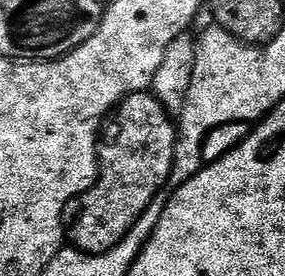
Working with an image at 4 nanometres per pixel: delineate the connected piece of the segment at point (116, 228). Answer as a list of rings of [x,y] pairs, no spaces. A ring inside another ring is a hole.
[[[135,92],[117,105],[111,123],[103,125],[101,139],[97,143],[100,172],[96,184],[84,193],[80,202],[82,212],[76,220],[73,234],[72,231],[70,234],[75,247],[82,252],[97,256],[106,254],[114,250],[114,246],[118,246],[120,239],[133,228],[134,222],[140,220],[142,214],[149,208],[150,202],[167,187],[173,162],[176,160],[177,135],[178,128],[173,117],[153,93]]]

